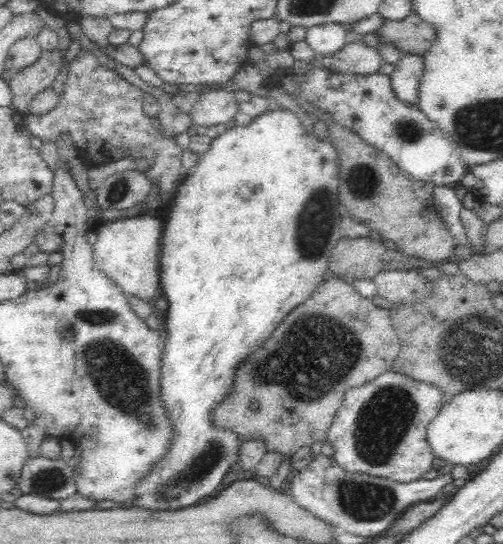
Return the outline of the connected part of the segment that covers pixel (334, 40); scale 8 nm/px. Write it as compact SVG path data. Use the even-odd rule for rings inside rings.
M326 23L307 28L305 41L317 55L332 54L340 50L347 42L350 42L348 26Z

